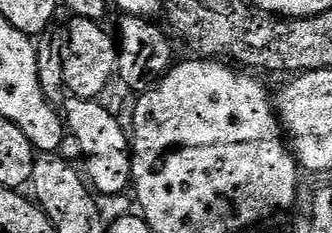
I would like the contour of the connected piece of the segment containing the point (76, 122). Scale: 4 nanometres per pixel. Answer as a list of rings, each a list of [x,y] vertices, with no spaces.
[[[67,98],[64,104],[64,122],[67,132],[78,142],[78,147],[82,150],[82,155],[86,158],[84,175],[89,186],[93,188],[99,196],[102,195],[122,195],[131,190],[132,187],[132,143],[128,138],[128,131],[122,128],[122,123],[106,107],[101,107],[101,102],[93,99]]]

